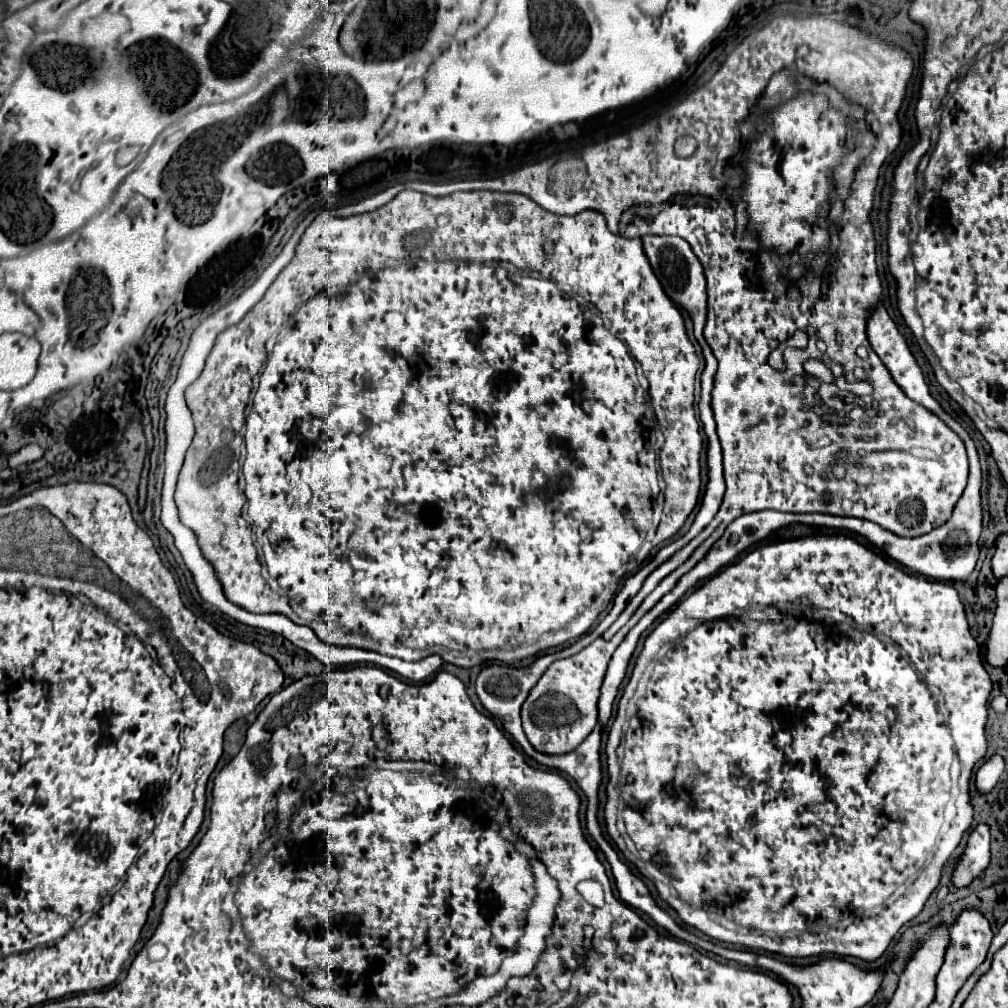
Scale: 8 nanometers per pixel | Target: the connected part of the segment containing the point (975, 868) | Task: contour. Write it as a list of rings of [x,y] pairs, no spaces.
[[[979,824],[971,831],[967,839],[967,847],[959,855],[951,873],[953,887],[957,889],[967,887],[989,865],[990,841],[990,829],[987,824]]]

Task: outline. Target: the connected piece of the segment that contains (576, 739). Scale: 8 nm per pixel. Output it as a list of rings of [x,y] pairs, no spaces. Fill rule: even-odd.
[[[643,587],[627,605],[623,615],[599,637],[595,639],[589,647],[579,651],[573,657],[559,659],[549,665],[549,669],[543,673],[543,677],[537,681],[537,685],[531,689],[529,697],[525,699],[521,707],[521,719],[523,719],[523,731],[529,739],[529,743],[541,751],[541,753],[569,753],[573,751],[597,725],[597,701],[601,695],[601,683],[605,679],[605,671],[609,665],[609,659],[615,649],[607,649],[607,643],[611,637],[629,621],[629,617],[635,613],[635,609],[641,605],[641,601],[649,595],[651,591]],[[565,695],[571,699],[573,705],[559,705],[559,697]],[[549,701],[551,705],[547,705]]]

